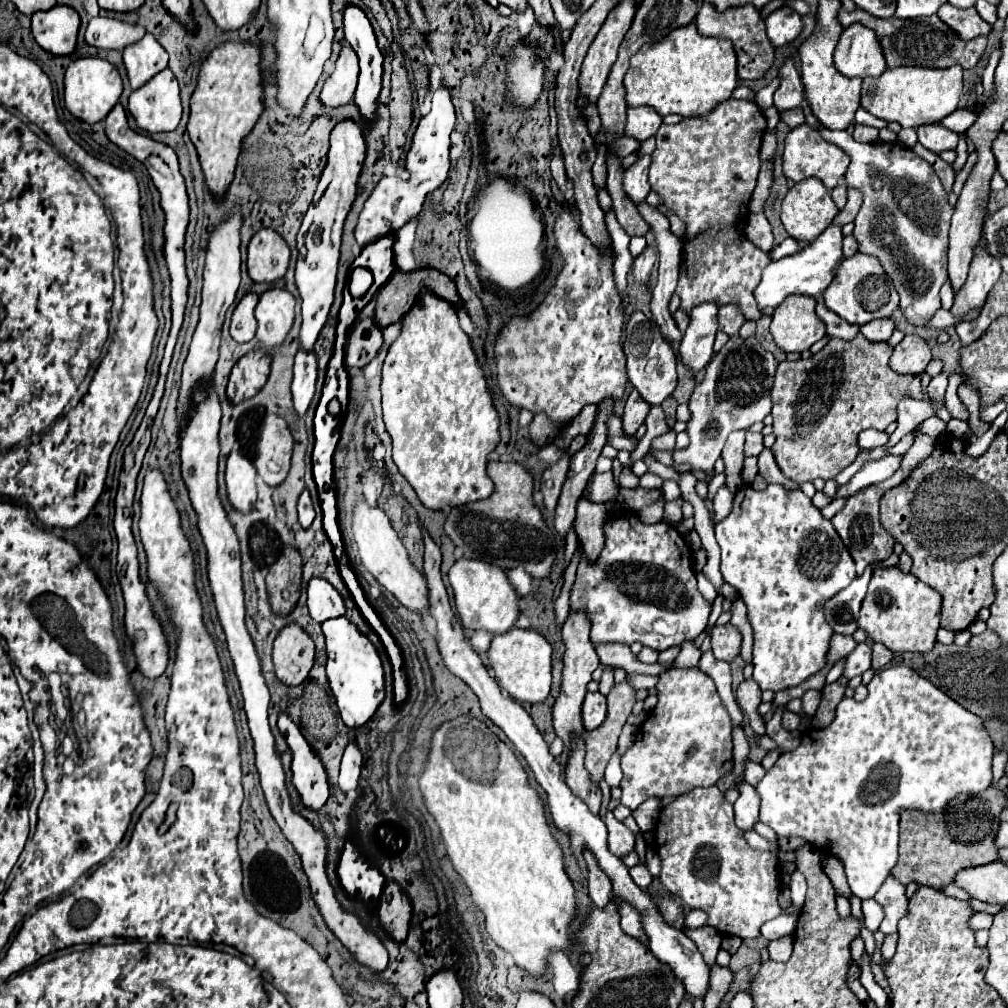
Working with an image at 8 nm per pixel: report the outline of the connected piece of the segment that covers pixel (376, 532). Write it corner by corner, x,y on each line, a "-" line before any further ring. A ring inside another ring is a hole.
359,501
353,513
353,535
359,547
359,557
365,569
387,589
395,595
395,599
407,607
409,611
423,615
429,609
429,589
425,583
425,575
417,569
413,569
407,549
403,547
401,539
397,537
397,531
391,527
389,517
383,513
383,509
373,509
367,505
367,501

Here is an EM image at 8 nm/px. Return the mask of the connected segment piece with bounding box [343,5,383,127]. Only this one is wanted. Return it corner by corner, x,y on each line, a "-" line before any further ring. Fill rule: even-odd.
349,5
345,9
345,15
343,15
343,23
345,23
345,39
347,43
355,49
355,53
359,55
359,67
361,67
361,73
359,73
359,85
357,85
357,91
355,91
355,105
361,113
361,117
365,119
367,127
373,125
375,117
377,117
377,101
379,101
379,93
381,93
381,77
383,77
383,55
377,47
377,41
375,41
375,33
373,33
373,27
369,23
369,19
365,17
365,13
359,9
359,7
353,7

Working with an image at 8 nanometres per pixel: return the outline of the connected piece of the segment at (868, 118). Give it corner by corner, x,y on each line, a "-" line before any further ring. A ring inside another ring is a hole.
859,107
855,114
855,123
862,124
867,126
877,127
877,129
883,129
883,127
887,127
887,123
883,121
883,119
877,119
877,117
873,117
873,115
869,115
863,107

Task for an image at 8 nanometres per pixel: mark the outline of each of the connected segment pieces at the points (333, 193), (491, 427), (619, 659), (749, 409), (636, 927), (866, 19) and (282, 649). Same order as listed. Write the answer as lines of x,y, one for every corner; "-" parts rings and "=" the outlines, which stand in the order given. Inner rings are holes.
353,121
337,123
337,127
331,133
331,149
329,149
327,165
323,169
315,197
309,205
309,211
305,213
303,225
297,235
299,257
297,257
295,281
303,299
301,347
305,349
313,349
317,335
323,329
329,309
333,305
343,223
357,195
357,179
363,169
363,161
365,161
365,139
363,139
361,127
355,125
-
315,235
319,235
319,241
315,241
=
425,291
425,301
417,303
403,317
401,325
401,335
393,341
385,357
381,383
383,421
393,439
393,461
427,509
445,511
447,507
487,499
495,491
487,475
487,461
489,453
493,453
501,441
499,415
469,337
461,331
457,311
445,299
=
605,643
603,647
595,647
595,649
601,659
601,665
613,665
613,667
625,669
627,673
645,673
645,675
657,675
657,673
665,671
665,667
659,663
645,665
645,663
637,661
637,657
633,657
633,653
627,645
=
731,337
705,367
705,377
691,395
691,421
687,423
691,443
685,451
673,452
675,465
689,463
695,469
709,473
719,459
731,431
749,429
753,423
763,421
771,413
771,387
775,369
775,357
765,351
755,337
=
611,895
611,901
615,901
617,907
619,907
619,913
621,913
621,929
623,929
627,935
631,935
633,939
643,941
643,943
647,945
647,949
649,949
649,937
647,937
647,933
645,933
645,929
643,929
643,925
641,925
641,915
639,915
639,911
637,911
633,905
621,901
617,895
=
843,5
837,13
837,19
841,23
843,29
847,29
853,23
861,23
869,29
875,31
883,55
887,59
887,67
901,67
901,65
915,65
915,67
951,67
951,65
961,65
963,69
971,69
977,65
979,57
985,51
987,45
987,37
975,37
971,41
963,41
955,35
955,31
951,31
937,15
931,17
921,17
921,19
897,19
897,17
889,17
889,19
879,19
873,15
867,15
861,9
855,11
845,11
=
297,623
285,625
273,645
273,663
277,677
287,685
301,685
315,657
313,639

